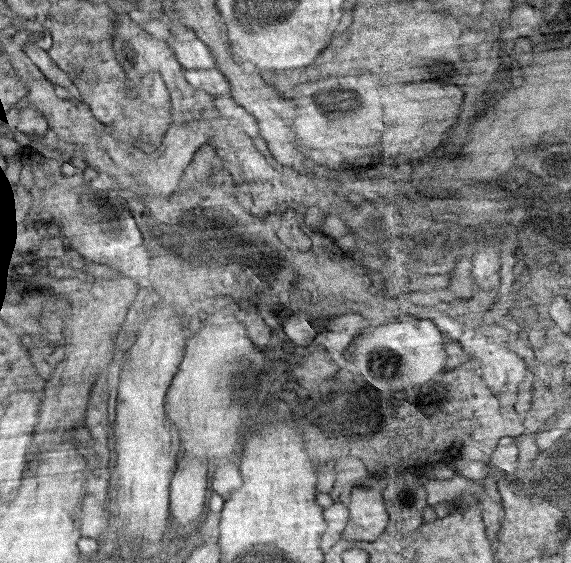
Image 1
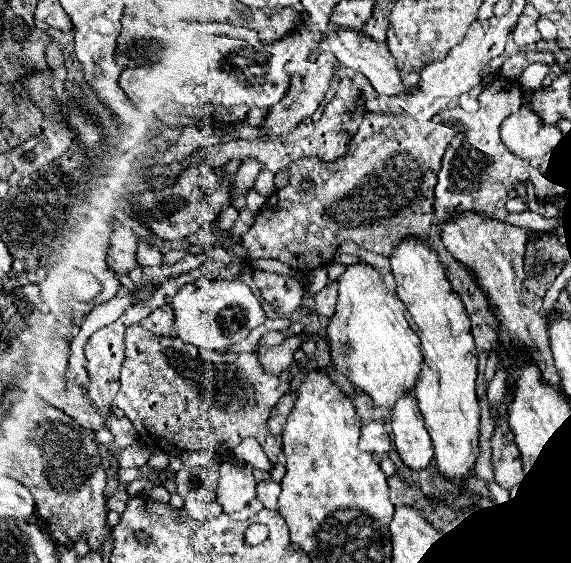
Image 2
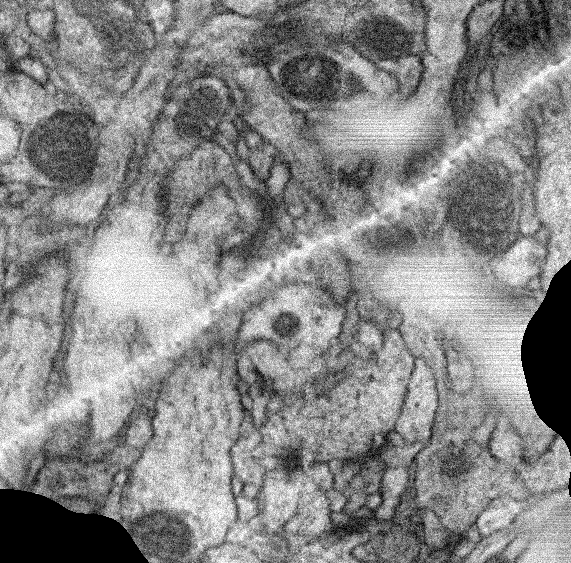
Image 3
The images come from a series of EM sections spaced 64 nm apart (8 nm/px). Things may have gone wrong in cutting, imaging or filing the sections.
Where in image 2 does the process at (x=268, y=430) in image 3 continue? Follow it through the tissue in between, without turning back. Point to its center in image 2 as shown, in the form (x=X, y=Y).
(x=180, y=398)

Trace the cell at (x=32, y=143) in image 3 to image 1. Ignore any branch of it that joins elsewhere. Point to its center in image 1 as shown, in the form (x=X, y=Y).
(x=87, y=208)

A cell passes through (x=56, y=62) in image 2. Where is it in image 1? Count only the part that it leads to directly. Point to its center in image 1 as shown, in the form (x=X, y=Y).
(x=522, y=53)

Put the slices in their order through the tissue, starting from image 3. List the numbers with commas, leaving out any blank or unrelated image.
3, 2, 1

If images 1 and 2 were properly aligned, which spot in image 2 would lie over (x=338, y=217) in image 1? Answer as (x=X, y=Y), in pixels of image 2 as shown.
(x=261, y=173)

